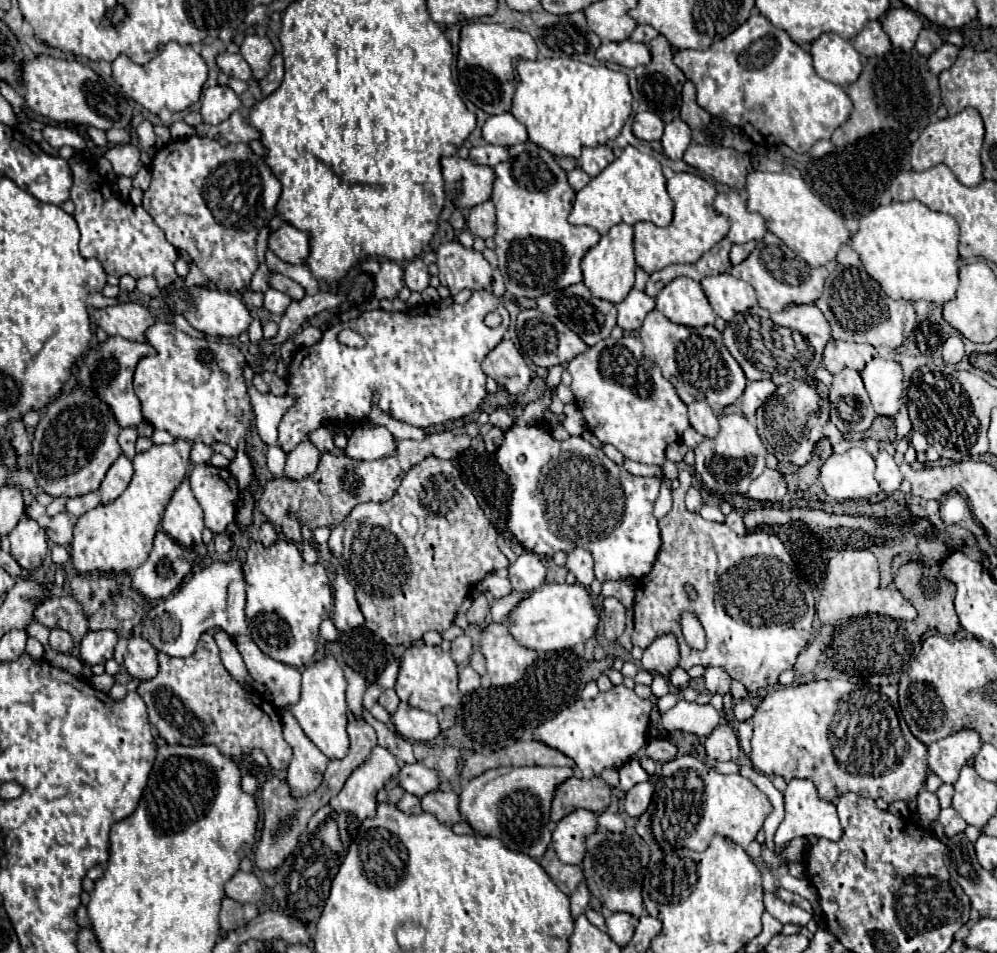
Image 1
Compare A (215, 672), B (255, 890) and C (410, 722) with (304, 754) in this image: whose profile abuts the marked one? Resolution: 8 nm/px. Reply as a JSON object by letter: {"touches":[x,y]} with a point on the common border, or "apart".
{"A":{"touches":[285,741]},"B":"apart","C":"apart"}

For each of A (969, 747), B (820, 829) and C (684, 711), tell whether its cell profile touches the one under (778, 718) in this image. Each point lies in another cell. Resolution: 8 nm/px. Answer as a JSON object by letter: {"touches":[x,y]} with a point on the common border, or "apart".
{"A":{"touches":[926,759]},"B":{"touches":[815,787]},"C":"apart"}

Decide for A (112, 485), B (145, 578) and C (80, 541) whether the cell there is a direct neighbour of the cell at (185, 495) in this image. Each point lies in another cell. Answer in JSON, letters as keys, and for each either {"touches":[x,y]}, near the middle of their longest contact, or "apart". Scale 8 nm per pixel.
{"A":"apart","B":{"touches":[177,541]},"C":{"touches":[169,500]}}

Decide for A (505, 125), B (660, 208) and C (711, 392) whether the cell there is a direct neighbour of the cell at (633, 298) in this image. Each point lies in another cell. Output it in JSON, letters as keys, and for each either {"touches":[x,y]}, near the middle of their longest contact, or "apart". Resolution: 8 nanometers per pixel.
{"A":"apart","B":"apart","C":{"touches":[644,319]}}

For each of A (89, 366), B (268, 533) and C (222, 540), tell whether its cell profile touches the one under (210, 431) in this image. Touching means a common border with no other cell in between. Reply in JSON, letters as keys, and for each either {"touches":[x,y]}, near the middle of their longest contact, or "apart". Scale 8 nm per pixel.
{"A":{"touches":[133,376]},"B":"apart","C":"apart"}

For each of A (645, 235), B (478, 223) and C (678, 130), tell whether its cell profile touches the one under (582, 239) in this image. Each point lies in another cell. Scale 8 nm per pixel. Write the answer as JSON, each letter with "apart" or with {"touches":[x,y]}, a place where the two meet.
{"A":"apart","B":{"touches":[495,218]},"C":"apart"}

